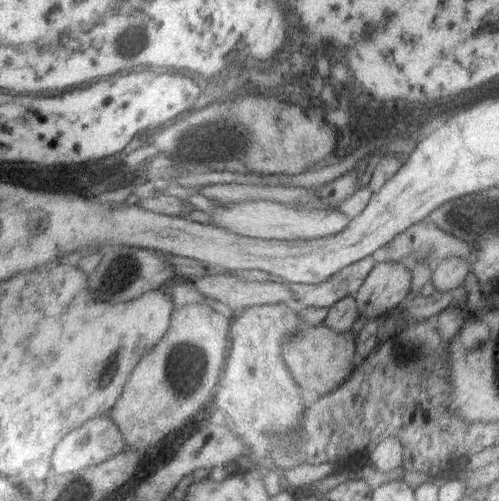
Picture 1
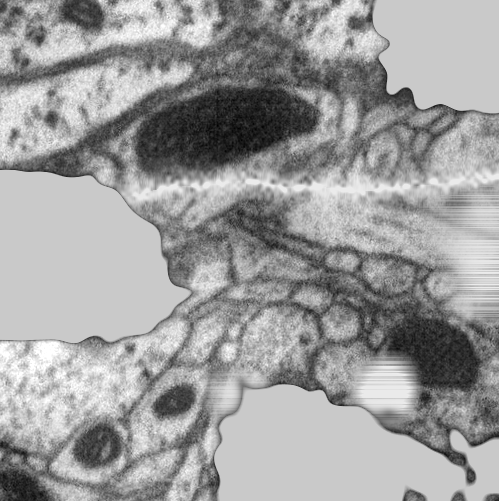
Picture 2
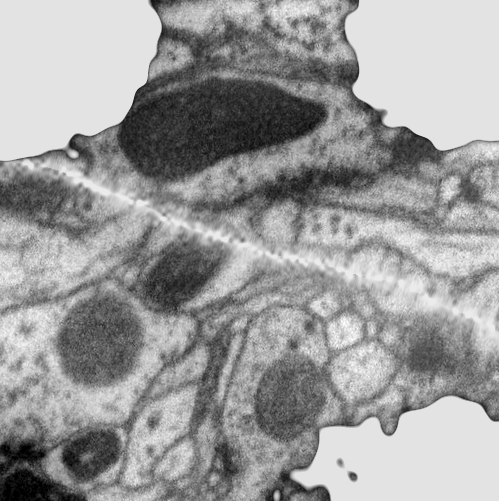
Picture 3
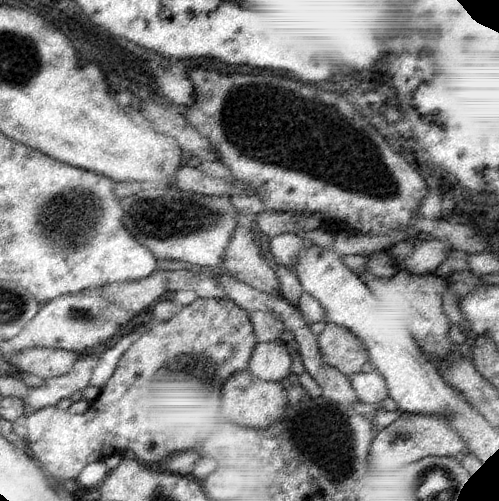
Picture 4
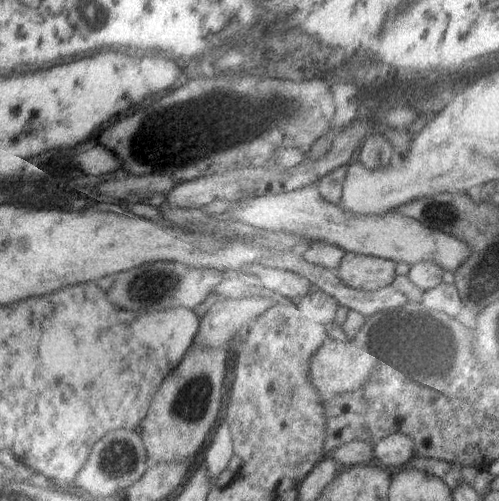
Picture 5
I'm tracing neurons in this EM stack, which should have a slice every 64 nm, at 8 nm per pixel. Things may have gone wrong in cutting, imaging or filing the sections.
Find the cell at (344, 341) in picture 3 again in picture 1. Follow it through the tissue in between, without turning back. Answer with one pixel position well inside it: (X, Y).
(343, 314)

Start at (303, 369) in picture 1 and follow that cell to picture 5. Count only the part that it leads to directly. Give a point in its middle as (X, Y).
(338, 366)

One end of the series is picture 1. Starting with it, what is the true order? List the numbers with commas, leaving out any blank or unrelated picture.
1, 5, 2, 4, 3

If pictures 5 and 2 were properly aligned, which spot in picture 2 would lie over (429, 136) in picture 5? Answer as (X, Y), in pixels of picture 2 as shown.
(442, 136)

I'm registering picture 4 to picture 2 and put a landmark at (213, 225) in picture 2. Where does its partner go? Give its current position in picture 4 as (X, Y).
(230, 203)

